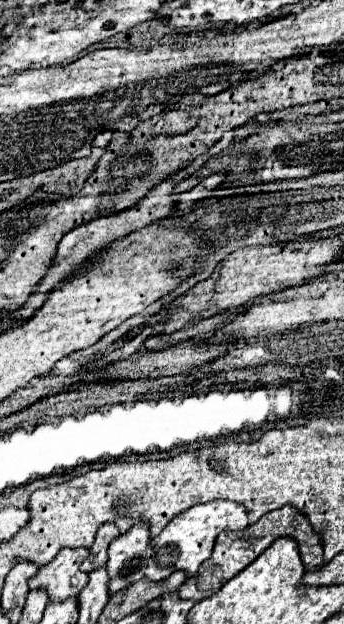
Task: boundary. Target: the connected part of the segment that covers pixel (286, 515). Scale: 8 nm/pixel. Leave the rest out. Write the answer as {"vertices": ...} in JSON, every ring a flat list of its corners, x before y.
{"vertices":[[283,506,279,510,273,510,269,514,265,514,263,518,259,518,255,524,247,526,245,530,239,532,223,532,217,536,213,554,209,560,205,560,197,574,187,578,187,582,177,590,177,594,185,600,193,600,199,602,203,598,209,598,211,594,215,594,227,580,231,580,239,570,243,570,247,564,251,564,267,546,271,546,277,538,293,538,299,544,299,552,301,552,301,560,305,564,305,570,317,570,323,566,323,548,319,544,319,536,313,532,309,520,297,512,293,506]]}

